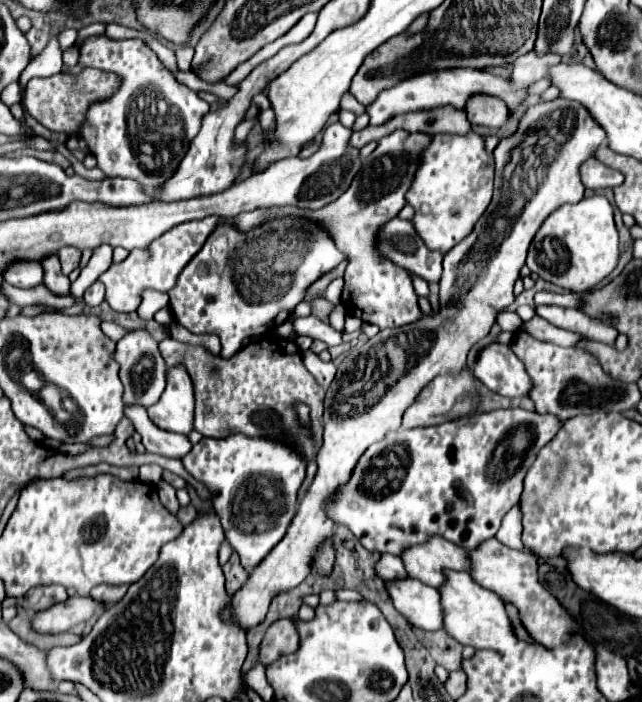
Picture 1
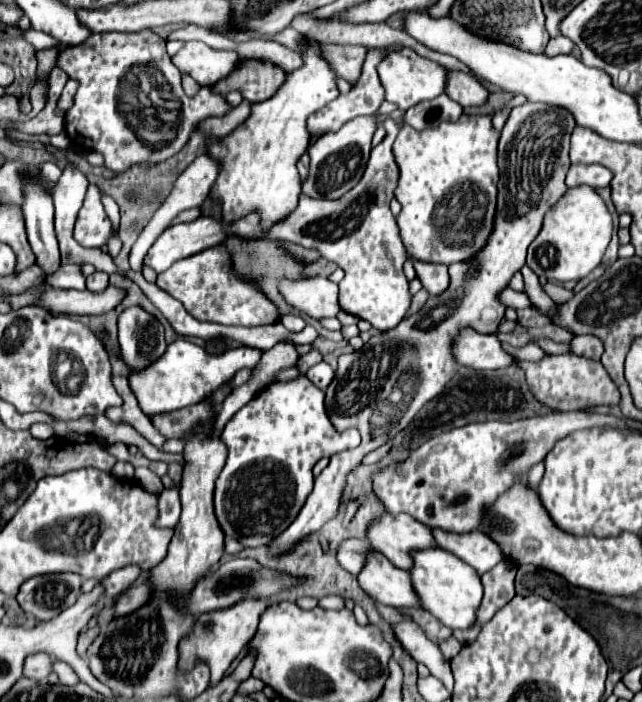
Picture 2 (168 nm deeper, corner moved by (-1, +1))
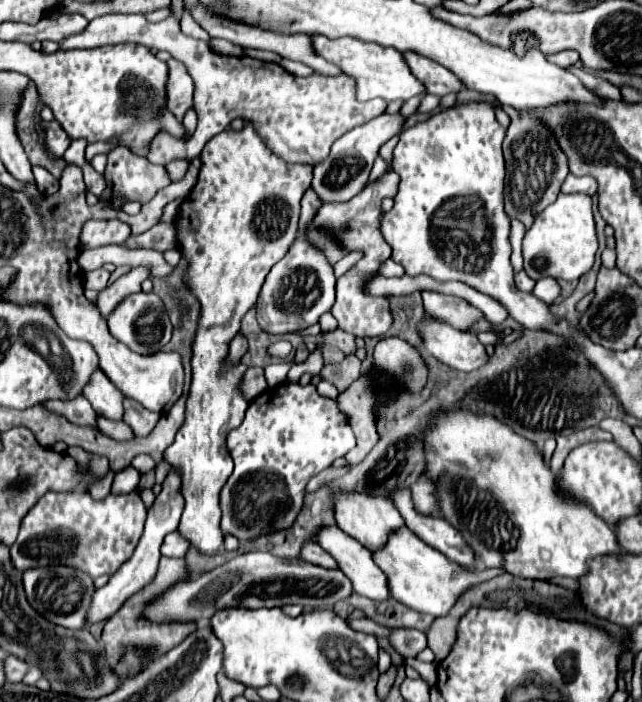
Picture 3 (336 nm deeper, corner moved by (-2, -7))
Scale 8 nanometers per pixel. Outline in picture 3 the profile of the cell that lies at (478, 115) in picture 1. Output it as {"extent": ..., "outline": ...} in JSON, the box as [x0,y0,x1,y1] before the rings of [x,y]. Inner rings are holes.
{"extent":[403,54,465,96],"outline":[[[403,54],[407,58],[407,64],[411,66],[411,72],[427,86],[429,94],[445,96],[445,94],[459,94],[465,84],[459,82],[459,78],[447,70],[445,66],[423,58],[419,54]]]}

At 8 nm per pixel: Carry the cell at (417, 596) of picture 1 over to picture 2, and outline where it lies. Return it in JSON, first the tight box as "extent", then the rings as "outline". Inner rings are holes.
{"extent":[356,550,420,608],"outline":[[[378,550],[366,558],[366,566],[362,566],[362,574],[356,578],[358,584],[362,584],[362,590],[366,590],[366,594],[370,594],[380,604],[394,608],[420,606],[418,596],[410,586],[410,574],[406,570],[398,570]]]}

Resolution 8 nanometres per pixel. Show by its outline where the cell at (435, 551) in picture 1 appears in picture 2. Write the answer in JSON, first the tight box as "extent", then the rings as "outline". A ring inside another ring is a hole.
{"extent":[366,512,436,570],"outline":[[[382,512],[370,524],[366,538],[374,550],[380,550],[394,566],[402,570],[410,570],[412,550],[436,546],[430,528],[422,526],[422,522],[414,520],[410,514],[398,514],[398,518],[394,518],[392,514]]]}

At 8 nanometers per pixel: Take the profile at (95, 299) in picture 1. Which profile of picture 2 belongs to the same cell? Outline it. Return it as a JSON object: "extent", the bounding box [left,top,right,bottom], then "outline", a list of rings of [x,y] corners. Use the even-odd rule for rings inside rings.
{"extent":[86,270,108,292],"outline":[[[96,270],[94,274],[90,274],[90,276],[86,278],[86,288],[88,288],[90,292],[102,292],[106,286],[108,286],[108,274],[106,274],[106,272]]]}

